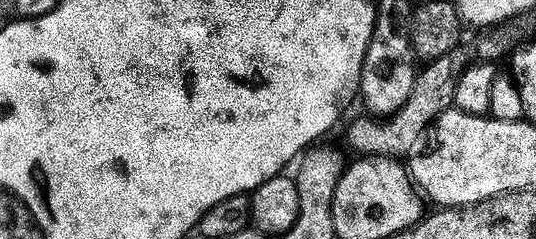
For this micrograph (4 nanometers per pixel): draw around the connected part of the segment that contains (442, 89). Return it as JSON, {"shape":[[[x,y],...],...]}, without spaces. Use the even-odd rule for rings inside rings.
{"shape":[[[463,49],[450,51],[445,57],[426,64],[415,76],[413,93],[409,93],[409,101],[405,101],[405,105],[397,114],[359,119],[348,129],[347,143],[356,151],[355,155],[403,157],[403,154],[406,156],[414,152],[426,136],[427,130],[437,121],[437,117],[455,107],[459,79],[468,66],[469,59]]]}

